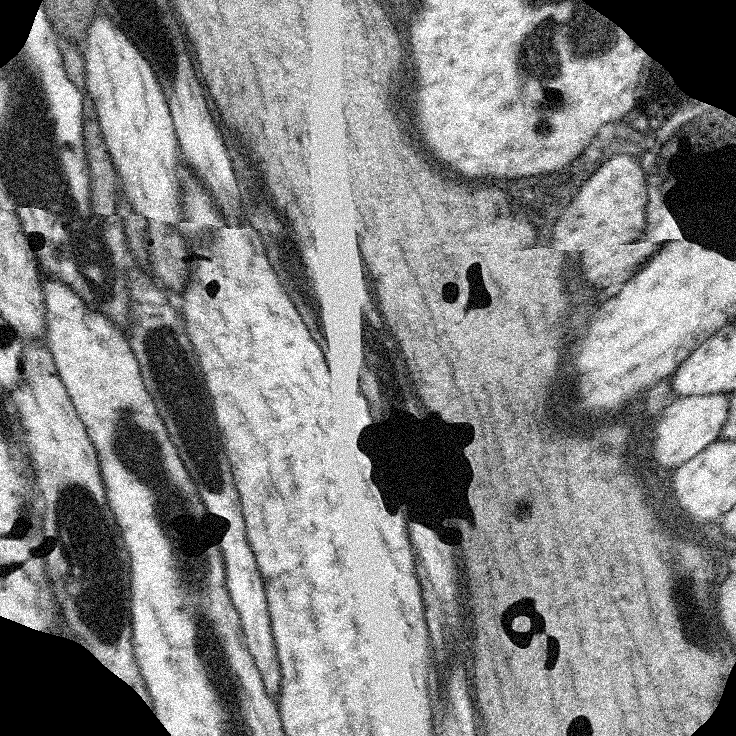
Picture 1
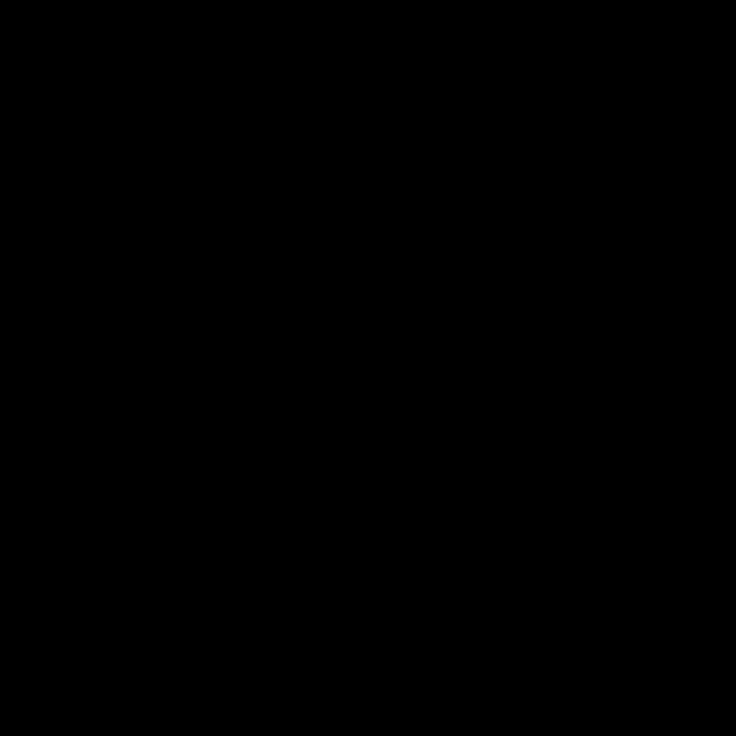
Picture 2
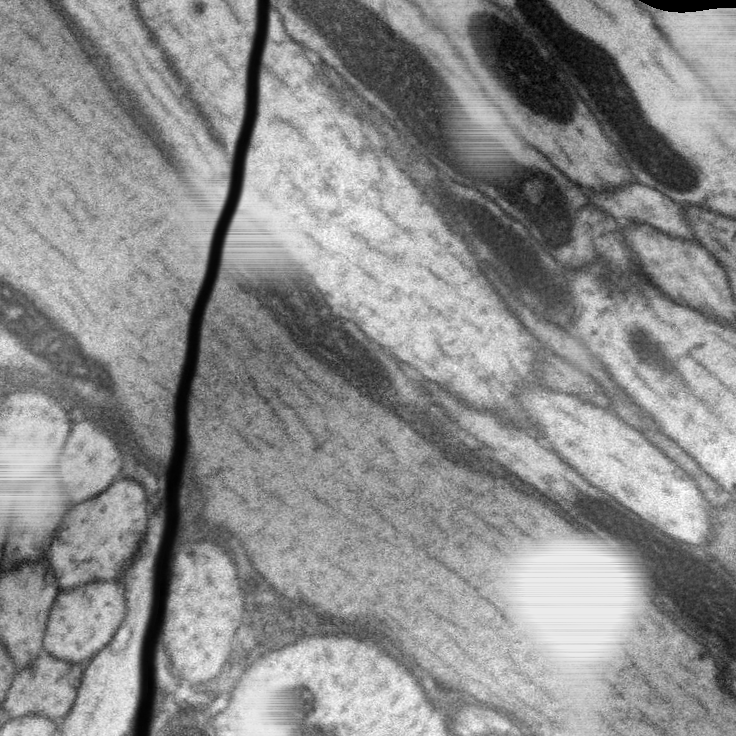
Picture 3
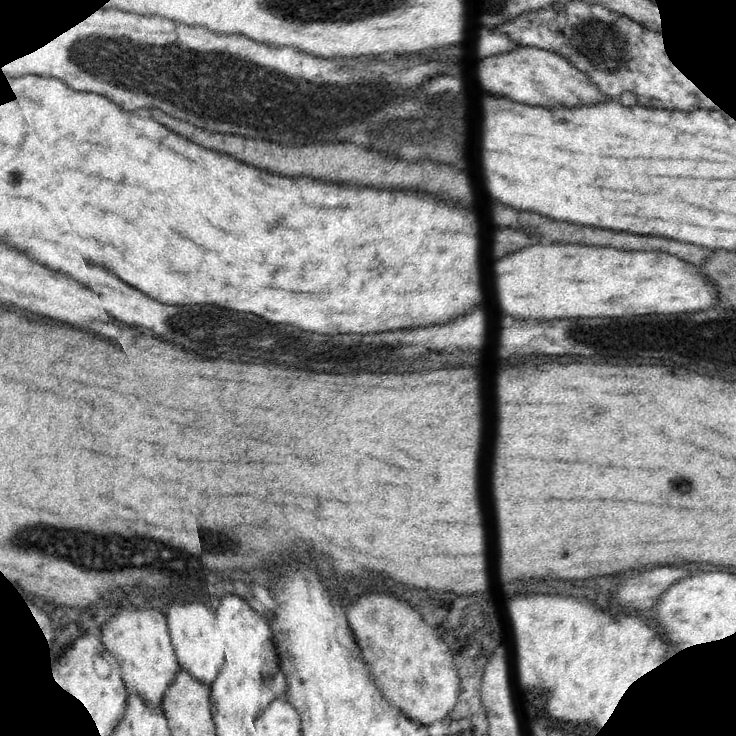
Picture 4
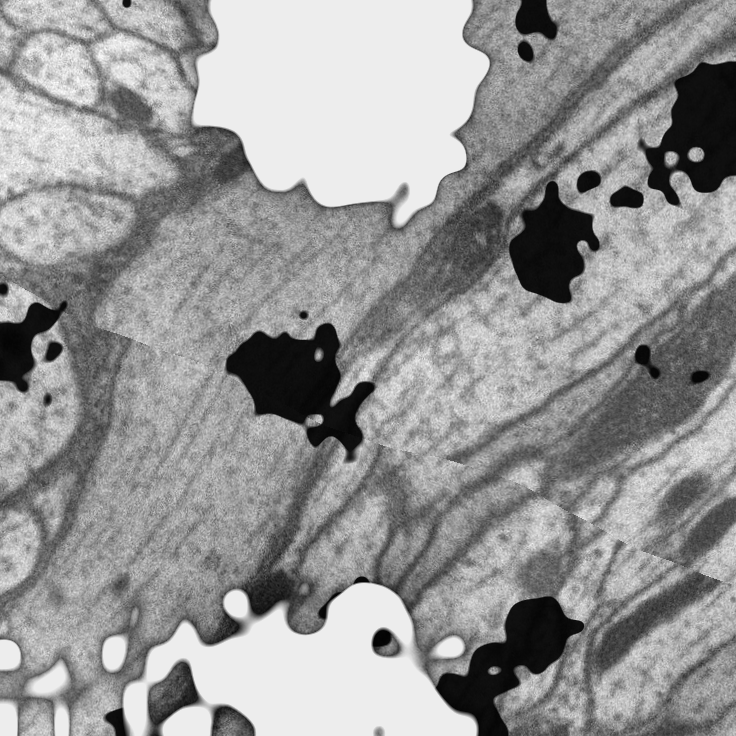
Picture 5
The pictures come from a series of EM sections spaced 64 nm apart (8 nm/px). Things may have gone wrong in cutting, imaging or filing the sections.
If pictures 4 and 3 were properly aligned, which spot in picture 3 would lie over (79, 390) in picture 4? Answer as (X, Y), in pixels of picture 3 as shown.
(139, 216)

